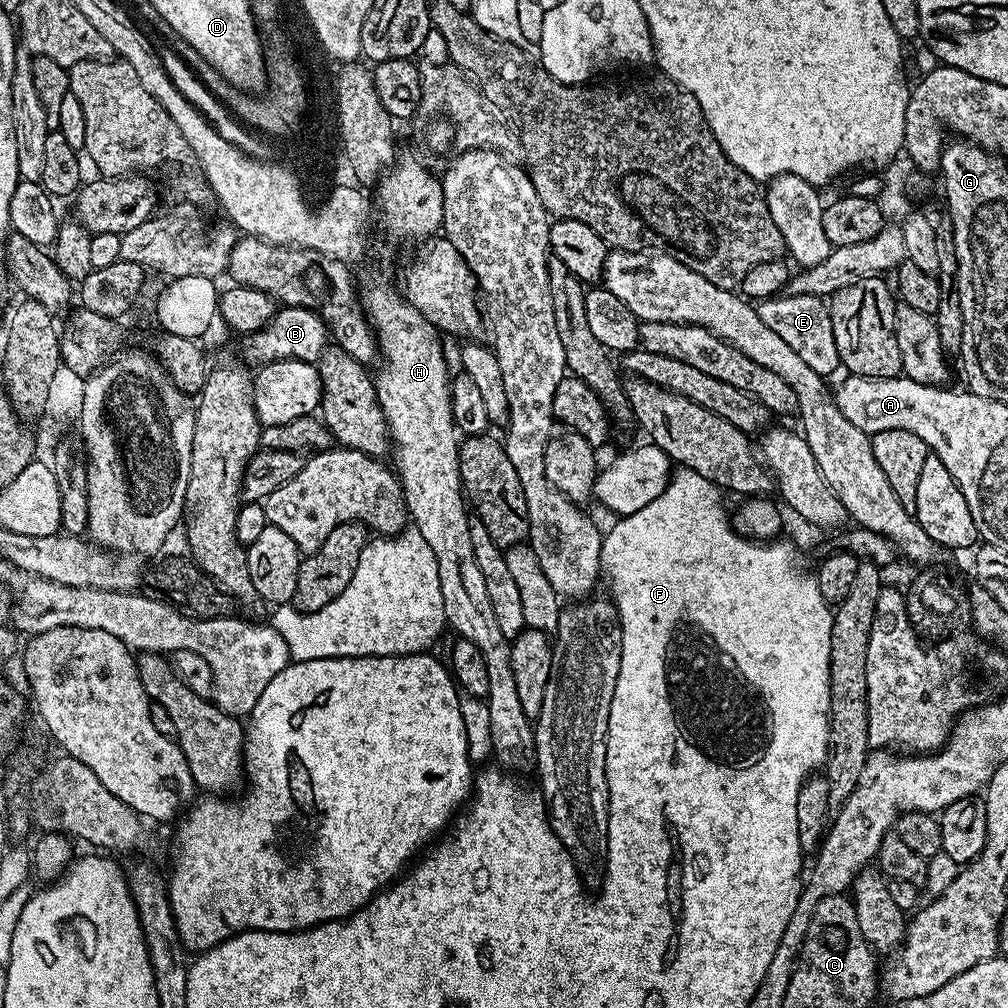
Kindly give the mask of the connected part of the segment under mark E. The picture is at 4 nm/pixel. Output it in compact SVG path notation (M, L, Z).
M787 294L777 295L775 298L759 301L758 311L762 322L782 338L782 342L787 342L794 349L794 354L825 378L835 368L841 367L838 346L834 342L834 330L832 329L832 313L829 305L818 296L789 296Z

